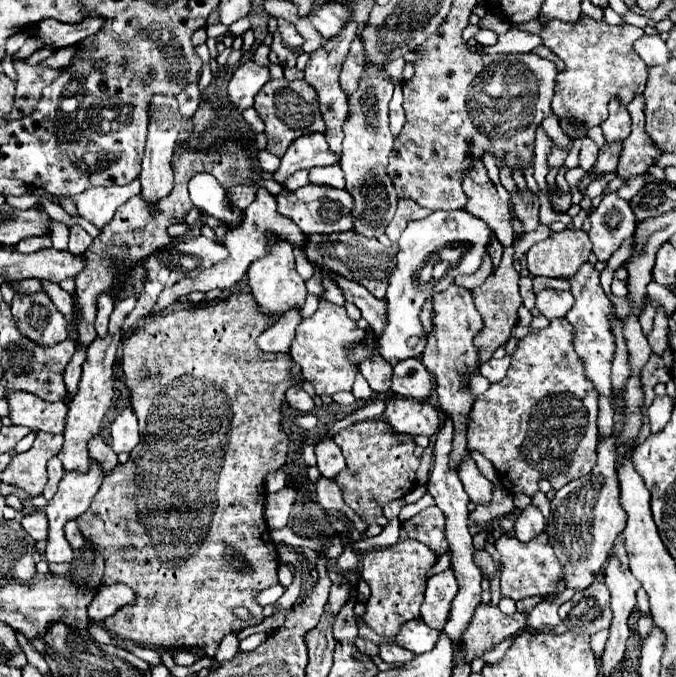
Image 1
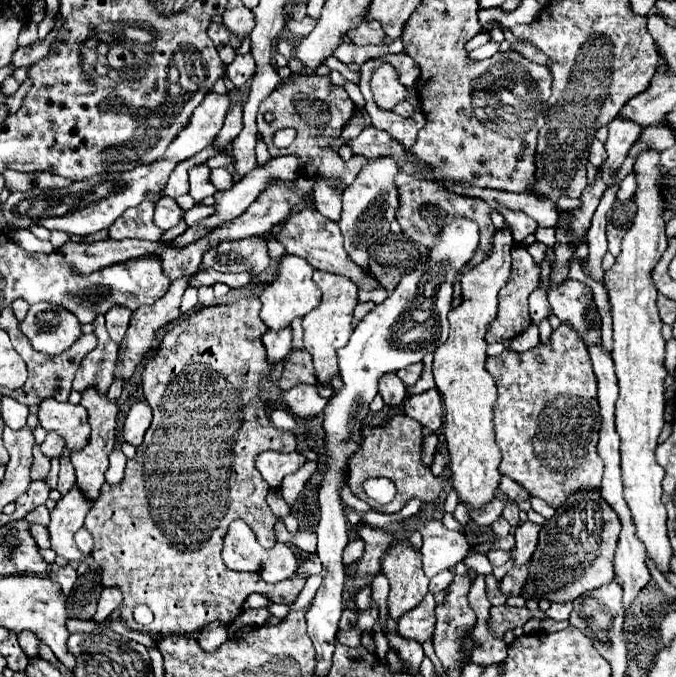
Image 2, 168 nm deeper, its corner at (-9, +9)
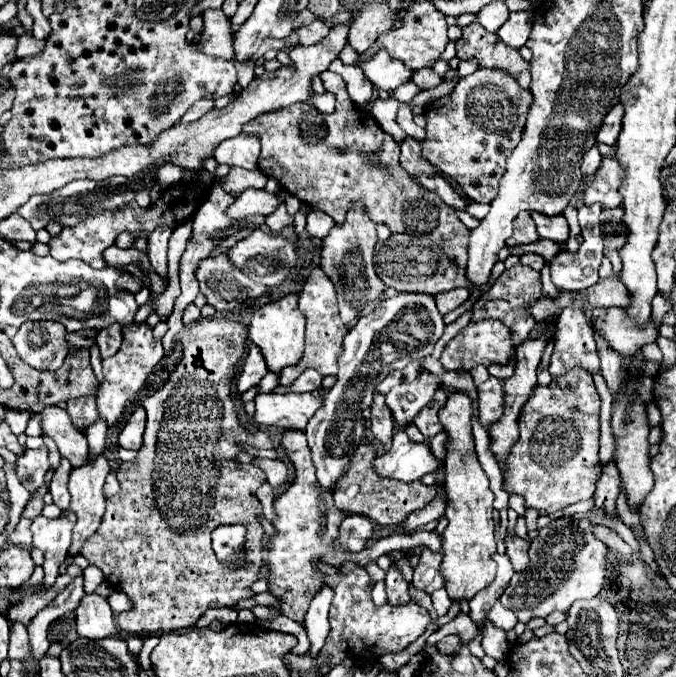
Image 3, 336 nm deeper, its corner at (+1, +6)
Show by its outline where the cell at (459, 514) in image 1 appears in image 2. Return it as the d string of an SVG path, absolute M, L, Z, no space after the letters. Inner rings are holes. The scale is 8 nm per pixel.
M468 550L466 558L462 560L466 564L466 568L470 572L474 572L476 576L486 576L486 574L492 574L492 564L488 562L486 554L484 552L478 552L478 550Z

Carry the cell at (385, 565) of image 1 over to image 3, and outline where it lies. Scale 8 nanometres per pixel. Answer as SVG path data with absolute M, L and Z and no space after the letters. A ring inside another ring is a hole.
M392 565L386 571L386 593L388 593L388 603L390 605L406 605L410 601L408 595L408 583L404 581L400 569L396 565Z

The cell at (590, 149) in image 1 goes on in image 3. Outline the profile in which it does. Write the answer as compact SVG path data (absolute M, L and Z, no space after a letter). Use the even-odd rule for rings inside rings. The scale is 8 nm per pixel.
M592 147L590 151L586 151L584 153L584 159L582 159L582 175L584 177L594 175L596 169L600 167L600 161L602 161L602 157L600 157L600 153L598 153L596 147Z

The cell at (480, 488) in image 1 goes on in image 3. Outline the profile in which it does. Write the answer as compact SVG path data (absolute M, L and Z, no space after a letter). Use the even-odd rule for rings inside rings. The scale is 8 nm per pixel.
M506 535L506 555L510 557L514 571L524 571L530 565L528 549L530 549L530 543L526 539Z

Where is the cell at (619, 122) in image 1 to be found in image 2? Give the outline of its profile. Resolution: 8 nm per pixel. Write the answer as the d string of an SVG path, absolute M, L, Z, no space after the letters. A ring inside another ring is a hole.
M616 116L608 124L608 140L604 144L606 152L608 152L608 158L606 158L604 166L602 166L604 182L608 186L612 186L616 170L622 166L630 146L638 140L638 136L640 136L640 126L634 126L634 122L626 122L620 116Z

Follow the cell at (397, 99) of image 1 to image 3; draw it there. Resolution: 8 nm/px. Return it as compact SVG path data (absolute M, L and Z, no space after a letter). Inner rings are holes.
M408 137L404 143L400 143L400 165L410 173L410 175L428 175L434 177L436 169L432 169L432 165L428 165L428 161L424 161L424 157L420 157L420 149L422 145L418 141L414 141L412 137Z

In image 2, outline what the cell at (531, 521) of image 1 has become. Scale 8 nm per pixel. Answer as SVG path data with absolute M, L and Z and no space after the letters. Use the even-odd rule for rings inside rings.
M532 520L520 522L520 526L514 532L514 536L516 536L516 550L510 552L510 556L516 562L516 566L526 564L532 558L532 552L536 550L538 534L540 534L540 524L536 524Z

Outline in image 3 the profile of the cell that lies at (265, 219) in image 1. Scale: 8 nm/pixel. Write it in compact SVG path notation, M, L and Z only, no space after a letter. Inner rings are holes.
M130 323L128 327L122 329L122 335L124 335L124 341L122 341L122 347L120 351L102 361L102 369L104 369L104 383L100 385L100 391L98 391L98 397L96 397L96 403L98 403L98 415L100 419L108 425L108 427L114 427L122 413L124 413L124 407L128 401L132 401L136 397L136 393L142 389L142 385L146 383L148 375L152 373L152 369L158 365L158 361L162 359L164 351L162 351L162 343L154 339L152 335L152 329L142 323L142 325L136 325L136 323Z

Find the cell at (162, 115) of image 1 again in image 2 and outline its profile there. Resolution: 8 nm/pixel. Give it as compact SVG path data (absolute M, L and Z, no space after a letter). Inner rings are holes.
M162 196L156 204L154 210L154 224L162 230L170 230L172 226L178 224L178 220L182 218L182 208L176 204L176 200L172 200L170 196Z

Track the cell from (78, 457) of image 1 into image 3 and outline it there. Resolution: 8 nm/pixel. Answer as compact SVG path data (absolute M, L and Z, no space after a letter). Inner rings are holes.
M100 453L94 461L88 461L86 465L72 469L70 473L68 491L72 495L72 503L70 509L64 513L74 513L78 517L70 553L68 553L70 557L80 555L84 541L92 537L100 527L104 515L104 501L106 501L102 495L102 485L108 473L110 473L110 465L104 453Z

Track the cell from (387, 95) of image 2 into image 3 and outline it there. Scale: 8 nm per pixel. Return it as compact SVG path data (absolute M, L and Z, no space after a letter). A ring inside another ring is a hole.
M390 97L390 99L378 99L378 101L374 103L374 107L372 107L370 113L372 113L372 117L378 121L378 125L396 139L396 143L402 143L408 135L406 135L406 133L398 127L398 123L396 123L398 105L400 105L400 101L394 99L394 97Z

